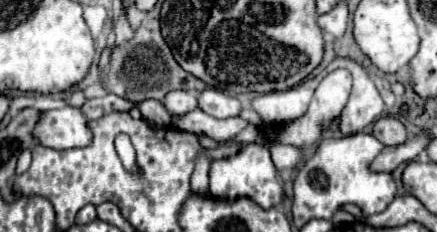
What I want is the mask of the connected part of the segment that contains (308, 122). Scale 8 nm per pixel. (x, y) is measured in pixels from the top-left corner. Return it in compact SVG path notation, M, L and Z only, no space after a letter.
M334 70L334 72L330 72L320 82L320 86L316 88L316 94L314 94L314 98L312 98L312 102L310 102L310 106L308 106L304 116L300 116L296 122L292 122L292 126L288 126L288 130L280 130L280 138L268 138L268 136L260 134L256 142L264 144L268 148L278 144L278 142L282 142L282 144L288 142L288 144L294 144L294 146L300 146L300 148L316 144L322 138L322 134L328 130L332 120L336 120L342 114L342 110L344 110L344 106L348 102L348 96L350 96L350 88L352 88L352 76L348 74L348 70Z

